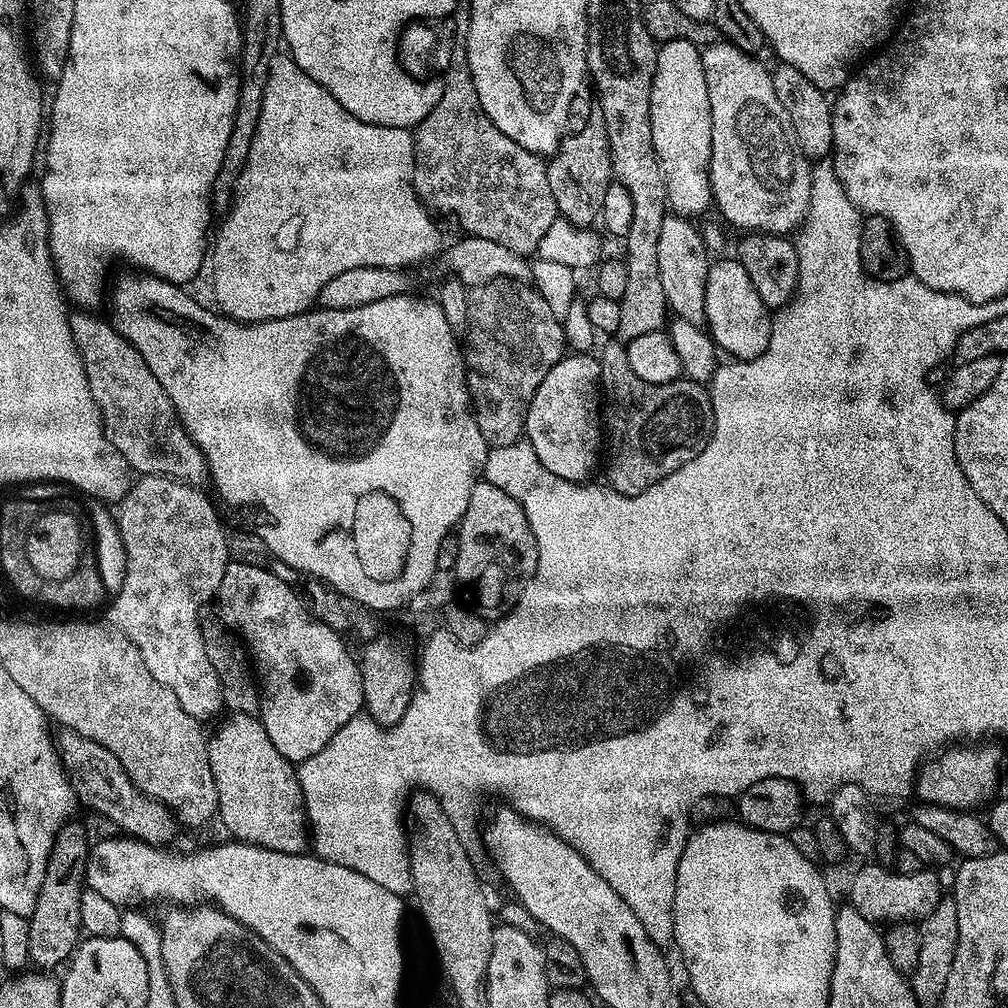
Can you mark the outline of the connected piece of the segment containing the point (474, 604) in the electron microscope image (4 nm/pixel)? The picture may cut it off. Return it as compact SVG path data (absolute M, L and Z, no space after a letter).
M480 478L477 479L476 484L470 490L470 498L468 499L468 505L464 511L464 516L460 519L458 525L458 535L460 541L458 542L458 562L456 563L454 569L454 577L458 583L464 587L464 592L469 596L472 601L470 601L471 607L475 611L479 612L485 620L489 622L495 622L500 619L501 616L507 616L511 611L511 608L519 601L520 592L524 589L524 584L528 579L534 574L536 569L536 563L538 562L538 550L536 549L536 539L532 533L532 528L528 524L528 519L526 514L520 509L520 504L516 501L510 494L506 494L506 490L498 490L498 486L494 486L490 481Z

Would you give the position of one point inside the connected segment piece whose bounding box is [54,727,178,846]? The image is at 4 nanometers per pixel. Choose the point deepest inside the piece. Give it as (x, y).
(99, 781)

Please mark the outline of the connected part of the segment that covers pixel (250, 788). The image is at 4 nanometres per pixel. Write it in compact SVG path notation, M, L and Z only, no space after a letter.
M233 712L225 715L220 722L216 733L208 736L210 770L218 786L218 820L236 835L233 837L237 841L286 854L304 852L310 844L310 829L297 765L282 758L282 753L275 748L274 742L270 742L270 734L266 734L266 726L262 726L259 715L247 716L241 712Z

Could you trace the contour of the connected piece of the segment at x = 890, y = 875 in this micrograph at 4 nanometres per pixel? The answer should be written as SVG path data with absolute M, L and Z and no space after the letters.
M876 864L862 867L852 878L848 892L848 902L866 921L880 926L882 922L920 923L934 912L944 895L939 876L933 869L925 868L917 874L902 875L891 872Z

